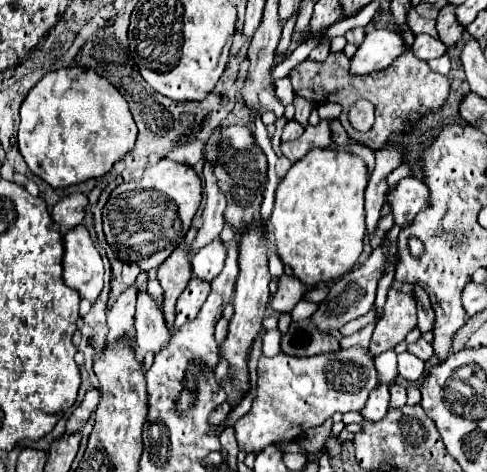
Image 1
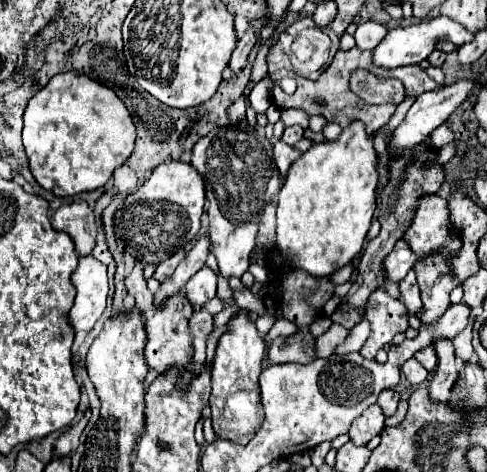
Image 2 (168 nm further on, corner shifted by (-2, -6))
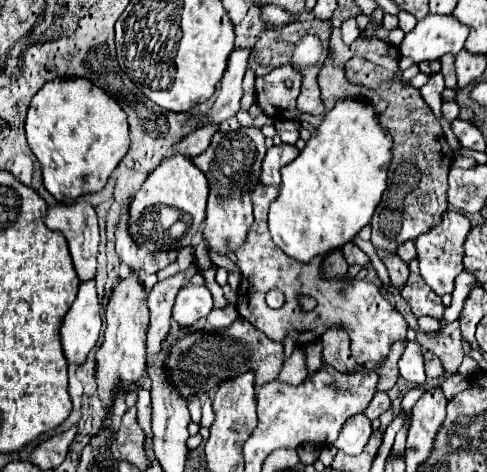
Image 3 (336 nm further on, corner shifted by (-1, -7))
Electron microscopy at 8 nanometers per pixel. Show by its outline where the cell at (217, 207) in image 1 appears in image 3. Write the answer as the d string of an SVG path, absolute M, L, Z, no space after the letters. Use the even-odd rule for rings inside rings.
M180 270L178 274L156 282L152 286L152 290L148 292L148 308L150 308L150 326L148 326L148 354L158 352L162 340L166 338L170 324L172 324L172 308L174 308L174 300L176 294L180 292L180 288L186 286L186 272Z

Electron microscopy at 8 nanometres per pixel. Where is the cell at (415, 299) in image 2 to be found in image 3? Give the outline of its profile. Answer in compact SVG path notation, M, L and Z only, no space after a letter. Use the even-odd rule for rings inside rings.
M378 252L378 256L382 258L382 262L384 262L386 268L388 268L388 274L390 274L390 282L392 282L392 286L394 286L394 288L402 288L402 286L406 284L406 280L408 280L408 274L410 274L408 264L402 262L402 260L398 260L396 254L386 256L384 252Z

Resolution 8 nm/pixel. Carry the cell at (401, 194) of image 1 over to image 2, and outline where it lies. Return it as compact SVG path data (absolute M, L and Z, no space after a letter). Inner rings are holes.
M439 195L423 197L405 239L417 257L429 257L439 251L455 255L461 245L461 235L459 227L451 225L447 201Z

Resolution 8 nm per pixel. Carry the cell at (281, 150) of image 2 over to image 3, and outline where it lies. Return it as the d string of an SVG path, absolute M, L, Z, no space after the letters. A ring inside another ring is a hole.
M276 144L266 152L262 162L262 184L266 186L280 186L280 168L288 162L296 160L300 150L290 144Z

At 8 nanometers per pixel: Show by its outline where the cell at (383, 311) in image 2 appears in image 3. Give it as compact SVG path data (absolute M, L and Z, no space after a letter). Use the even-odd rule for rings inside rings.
M264 186L254 188L254 224L250 228L250 236L246 238L246 244L242 246L242 252L238 252L238 266L242 270L242 282L238 290L238 314L250 324L254 324L258 330L262 330L270 340L284 340L286 336L292 336L296 344L306 344L330 328L330 324L342 324L352 340L352 358L356 364L364 366L366 362L380 362L392 342L406 338L406 322L402 314L380 294L378 286L368 280L354 280L352 286L344 292L344 280L322 280L318 266L322 260L314 260L314 264L298 264L298 260L286 256L278 246L272 244L270 230L268 230L268 206L278 196L278 188ZM278 288L284 292L286 302L282 308L268 308L264 296L268 290ZM300 296L314 296L316 308L310 312L304 312L300 308L298 298Z

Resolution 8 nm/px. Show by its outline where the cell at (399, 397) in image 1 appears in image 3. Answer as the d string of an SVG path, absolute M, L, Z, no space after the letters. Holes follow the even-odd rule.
M378 392L378 394L374 396L374 400L370 402L370 406L366 408L366 416L368 416L370 420L376 420L376 418L380 418L380 416L390 408L390 404L392 404L390 396L388 396L386 392Z

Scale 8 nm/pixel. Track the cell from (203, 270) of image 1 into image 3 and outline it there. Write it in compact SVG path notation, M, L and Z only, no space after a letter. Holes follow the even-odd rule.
M188 284L178 292L172 320L178 326L192 326L212 310L212 294L206 284Z

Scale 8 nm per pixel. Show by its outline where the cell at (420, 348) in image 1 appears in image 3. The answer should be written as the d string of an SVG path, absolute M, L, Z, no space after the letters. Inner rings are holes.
M424 352L424 364L426 364L426 376L428 376L428 378L438 378L438 376L442 376L442 372L444 372L442 362L440 362L432 352Z

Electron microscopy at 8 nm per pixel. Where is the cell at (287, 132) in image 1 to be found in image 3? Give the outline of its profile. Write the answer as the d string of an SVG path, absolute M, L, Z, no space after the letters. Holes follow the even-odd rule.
M278 120L278 122L274 122L274 126L278 130L278 136L286 144L296 144L296 140L300 138L298 136L298 130L300 130L300 122L298 120Z

